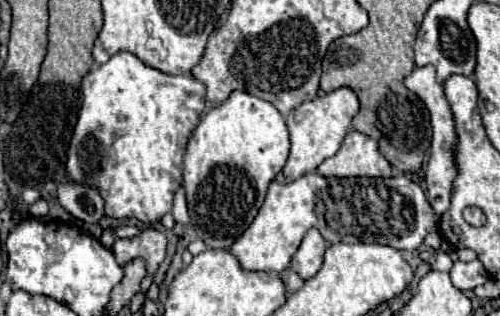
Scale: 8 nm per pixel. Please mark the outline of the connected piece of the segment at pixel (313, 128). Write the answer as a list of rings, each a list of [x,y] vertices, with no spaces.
[[[341,87],[325,97],[317,97],[313,101],[305,101],[299,107],[295,107],[287,117],[287,129],[289,129],[289,139],[291,139],[291,151],[289,159],[285,163],[283,175],[287,181],[295,181],[305,173],[315,171],[327,157],[335,155],[351,127],[351,119],[359,113],[359,99],[353,89]]]

